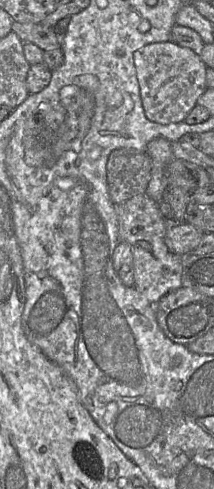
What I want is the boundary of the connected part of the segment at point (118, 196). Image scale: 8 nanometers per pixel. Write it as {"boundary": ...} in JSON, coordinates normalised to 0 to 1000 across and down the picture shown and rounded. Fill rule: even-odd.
{"boundary":[[[542,305],[514,313],[495,342],[505,393],[537,419],[682,395],[710,346],[682,311]]]}

